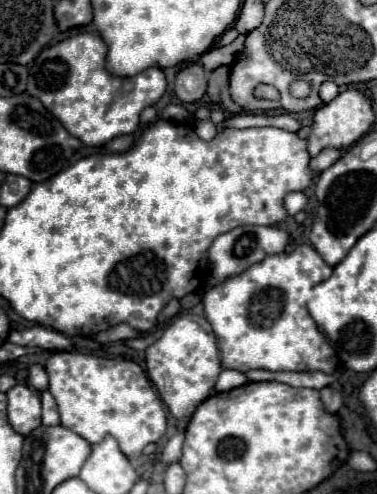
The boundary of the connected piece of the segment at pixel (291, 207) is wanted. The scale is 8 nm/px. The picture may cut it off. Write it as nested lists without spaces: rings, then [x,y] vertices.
[[[289,192],[283,200],[283,208],[287,210],[289,216],[295,216],[299,210],[303,210],[305,202],[307,202],[307,198],[303,192]]]

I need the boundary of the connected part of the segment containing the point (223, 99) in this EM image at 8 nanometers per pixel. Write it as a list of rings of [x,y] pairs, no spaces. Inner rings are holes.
[[[219,66],[209,74],[209,86],[207,96],[213,104],[223,106],[227,114],[241,114],[243,110],[233,102],[229,94],[229,66]]]

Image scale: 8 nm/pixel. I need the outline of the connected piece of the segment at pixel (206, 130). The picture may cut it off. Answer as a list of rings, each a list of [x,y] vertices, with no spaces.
[[[205,120],[205,122],[197,122],[195,124],[195,132],[201,140],[212,140],[217,134],[217,128],[213,126],[211,120]]]

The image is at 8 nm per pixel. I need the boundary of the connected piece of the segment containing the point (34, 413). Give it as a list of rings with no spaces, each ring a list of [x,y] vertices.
[[[17,384],[7,392],[9,424],[23,436],[41,426],[41,398],[39,392]]]

